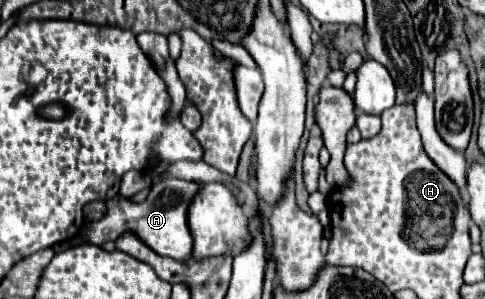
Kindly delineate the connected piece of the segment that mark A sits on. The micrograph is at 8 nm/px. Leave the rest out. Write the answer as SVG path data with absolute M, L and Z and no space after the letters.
M163 180L151 188L151 194L145 202L133 204L131 200L123 196L115 196L113 200L107 200L107 216L99 222L91 222L81 230L81 240L89 244L105 244L107 240L117 240L123 232L131 230L135 232L147 246L151 246L157 254L175 258L179 262L187 262L193 254L193 234L189 230L189 206L199 194L201 182L189 182L189 180Z

